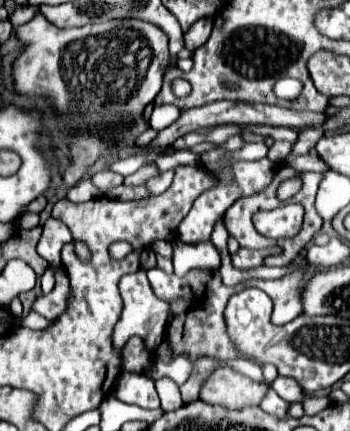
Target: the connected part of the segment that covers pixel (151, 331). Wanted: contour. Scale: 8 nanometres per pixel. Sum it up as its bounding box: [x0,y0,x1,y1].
[113,270,169,354]

